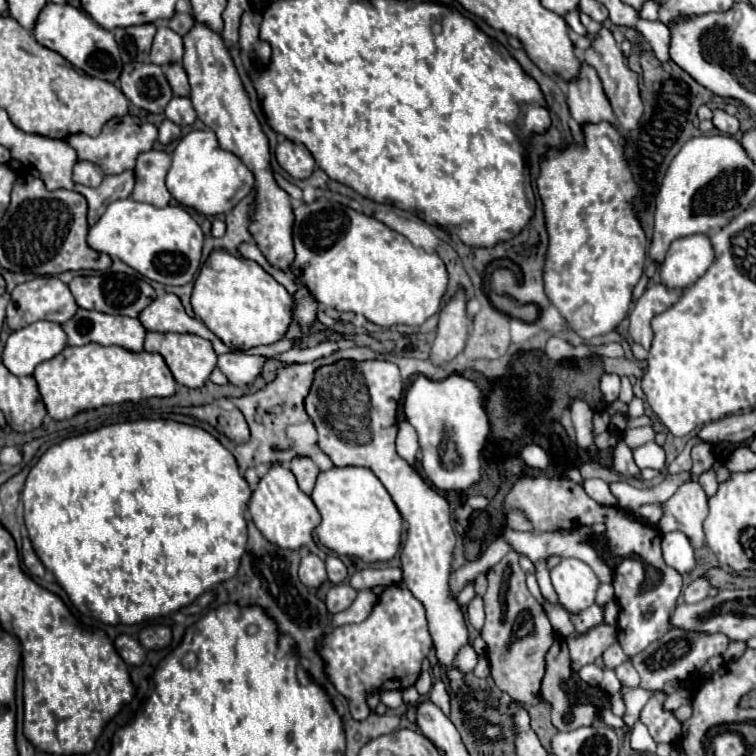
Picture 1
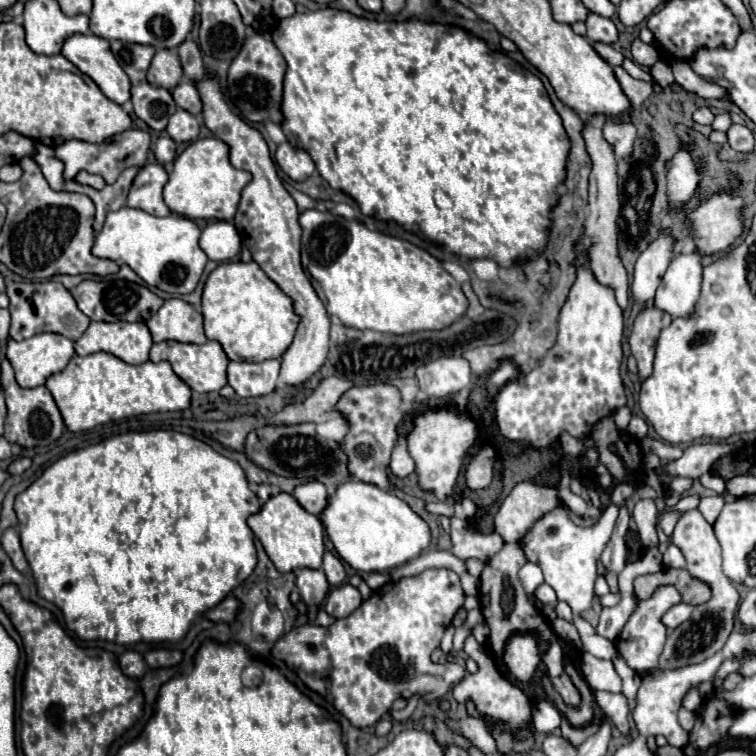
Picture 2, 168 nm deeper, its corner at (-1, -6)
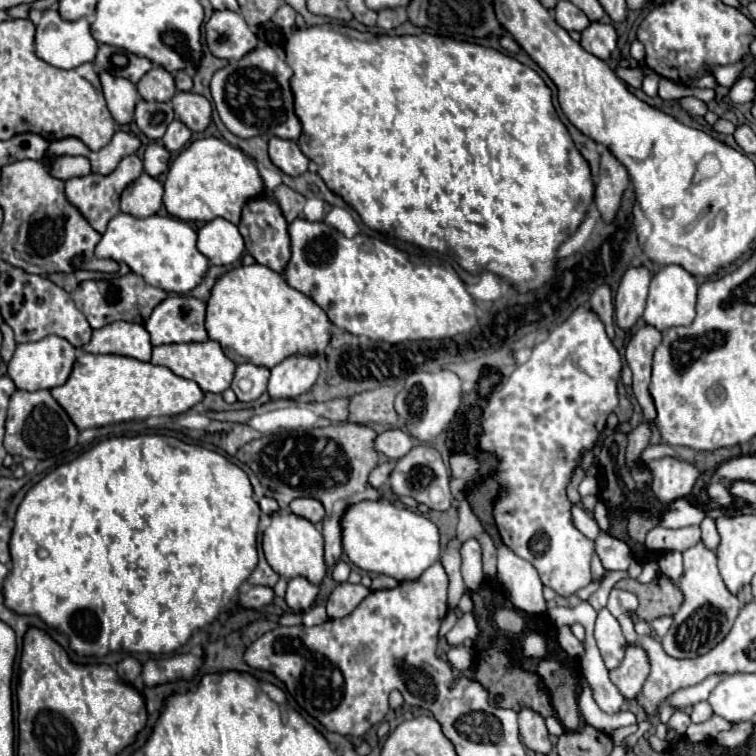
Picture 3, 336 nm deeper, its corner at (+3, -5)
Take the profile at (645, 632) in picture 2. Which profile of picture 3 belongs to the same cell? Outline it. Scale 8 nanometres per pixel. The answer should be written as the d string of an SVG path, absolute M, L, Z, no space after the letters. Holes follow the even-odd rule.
M628 647L620 667L610 671L610 681L618 687L626 701L634 699L648 677L648 657L640 647Z

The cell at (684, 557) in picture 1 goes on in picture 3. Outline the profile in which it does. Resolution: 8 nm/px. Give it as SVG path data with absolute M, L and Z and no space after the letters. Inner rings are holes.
M668 551L668 553L660 559L660 571L662 571L662 575L666 575L666 577L672 579L674 583L678 583L680 575L682 575L682 553L678 553L678 551Z

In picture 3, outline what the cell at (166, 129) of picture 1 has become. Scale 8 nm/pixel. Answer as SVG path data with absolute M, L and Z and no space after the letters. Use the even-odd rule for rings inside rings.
M150 143L144 151L144 171L150 177L158 177L168 171L170 165L170 153L162 143Z

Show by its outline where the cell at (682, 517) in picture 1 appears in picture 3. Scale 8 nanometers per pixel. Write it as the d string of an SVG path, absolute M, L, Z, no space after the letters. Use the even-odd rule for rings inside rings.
M702 543L686 549L684 553L684 573L678 581L680 591L684 595L682 607L672 617L672 627L662 639L662 647L670 657L684 659L684 657L698 657L708 653L712 647L716 647L732 629L732 623L736 615L740 613L740 601L736 595L732 595L718 573L716 555L708 551Z

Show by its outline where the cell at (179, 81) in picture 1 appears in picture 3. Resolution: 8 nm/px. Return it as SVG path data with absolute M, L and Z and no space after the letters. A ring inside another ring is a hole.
M178 91L172 99L176 119L180 119L190 131L202 133L212 121L212 105L206 97L192 91Z

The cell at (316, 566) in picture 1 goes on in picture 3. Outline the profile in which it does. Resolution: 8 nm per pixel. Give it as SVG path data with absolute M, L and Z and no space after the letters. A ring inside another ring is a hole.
M296 577L296 579L288 581L288 589L286 589L284 599L286 599L286 605L294 613L302 613L312 607L316 595L318 595L318 585L308 583L308 579L304 579L304 577Z

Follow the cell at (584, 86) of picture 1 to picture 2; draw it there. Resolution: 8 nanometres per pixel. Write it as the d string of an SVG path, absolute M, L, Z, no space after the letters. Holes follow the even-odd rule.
M590 116L584 122L582 136L586 142L586 152L592 160L592 174L590 174L590 186L588 186L588 216L584 224L584 234L592 240L590 250L590 268L596 274L596 278L602 284L608 284L616 290L616 300L622 308L628 306L628 274L626 268L618 256L618 216L620 216L620 196L618 196L618 158L614 154L612 144L604 138L602 128L594 124L598 116Z

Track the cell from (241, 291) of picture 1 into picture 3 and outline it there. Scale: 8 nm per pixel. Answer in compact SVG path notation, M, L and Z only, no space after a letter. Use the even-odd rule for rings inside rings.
M240 265L224 273L212 289L206 311L206 331L230 355L240 355L244 363L266 369L276 367L292 355L324 355L330 345L330 319L304 293L288 287L284 277L264 265Z

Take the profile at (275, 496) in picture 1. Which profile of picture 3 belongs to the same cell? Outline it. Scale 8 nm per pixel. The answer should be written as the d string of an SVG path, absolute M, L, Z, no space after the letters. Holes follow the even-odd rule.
M282 511L274 513L262 537L262 549L268 565L286 579L306 577L310 583L320 585L326 577L328 567L324 563L324 539L312 523L308 523L306 519L300 519L298 515L292 515L292 513L286 515Z

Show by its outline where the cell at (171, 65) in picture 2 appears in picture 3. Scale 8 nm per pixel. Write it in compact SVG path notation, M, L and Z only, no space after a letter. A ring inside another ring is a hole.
M160 65L148 71L148 75L144 75L144 79L140 79L136 87L140 97L146 101L170 101L176 93L174 77L168 71L164 71Z

